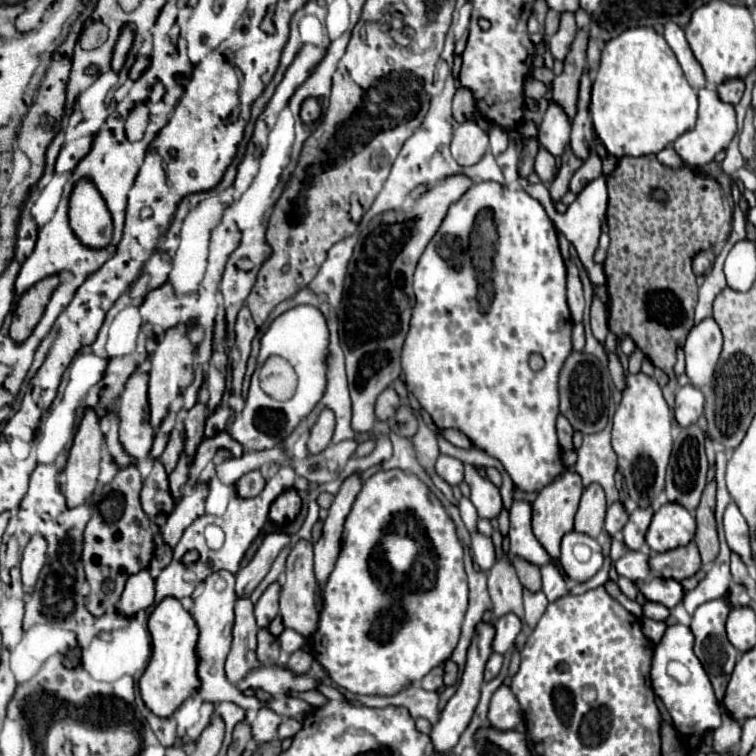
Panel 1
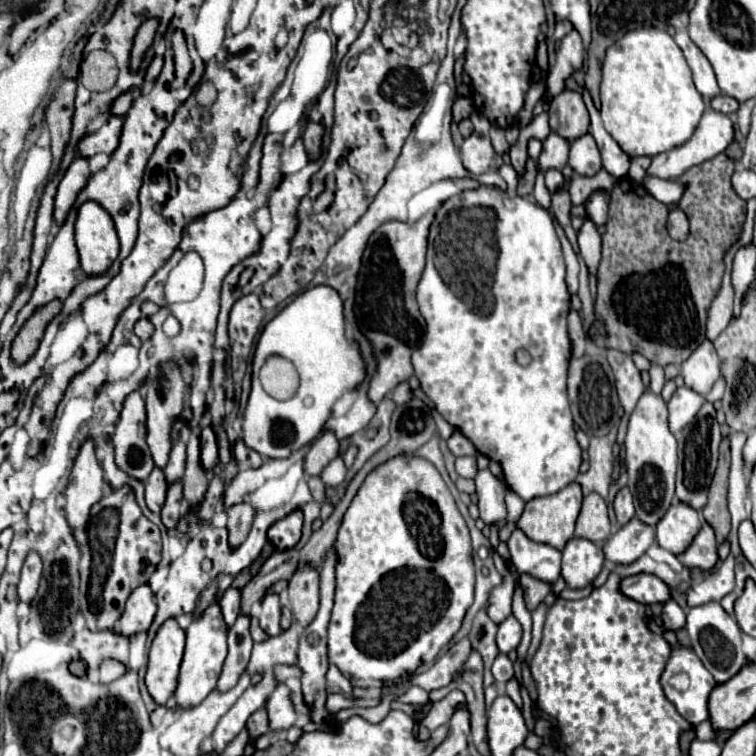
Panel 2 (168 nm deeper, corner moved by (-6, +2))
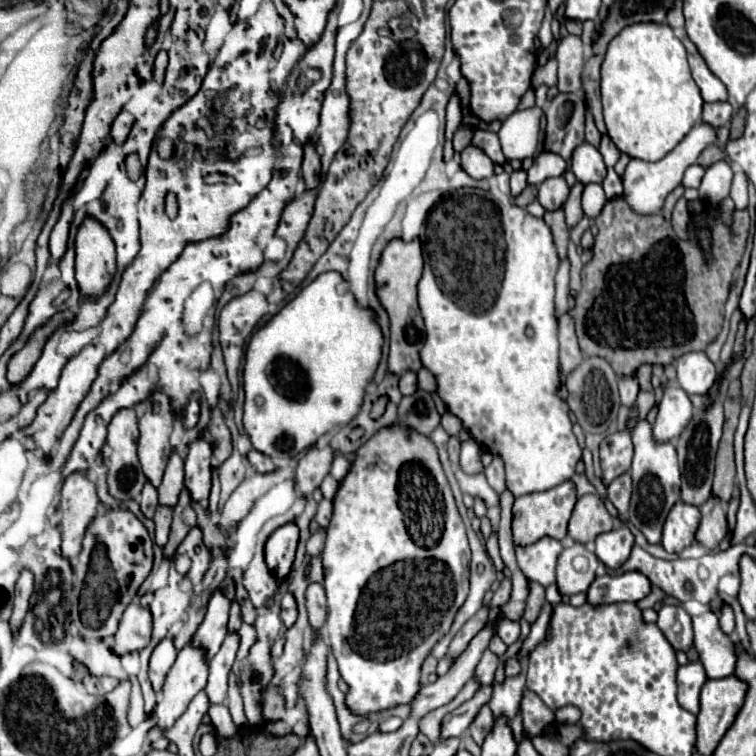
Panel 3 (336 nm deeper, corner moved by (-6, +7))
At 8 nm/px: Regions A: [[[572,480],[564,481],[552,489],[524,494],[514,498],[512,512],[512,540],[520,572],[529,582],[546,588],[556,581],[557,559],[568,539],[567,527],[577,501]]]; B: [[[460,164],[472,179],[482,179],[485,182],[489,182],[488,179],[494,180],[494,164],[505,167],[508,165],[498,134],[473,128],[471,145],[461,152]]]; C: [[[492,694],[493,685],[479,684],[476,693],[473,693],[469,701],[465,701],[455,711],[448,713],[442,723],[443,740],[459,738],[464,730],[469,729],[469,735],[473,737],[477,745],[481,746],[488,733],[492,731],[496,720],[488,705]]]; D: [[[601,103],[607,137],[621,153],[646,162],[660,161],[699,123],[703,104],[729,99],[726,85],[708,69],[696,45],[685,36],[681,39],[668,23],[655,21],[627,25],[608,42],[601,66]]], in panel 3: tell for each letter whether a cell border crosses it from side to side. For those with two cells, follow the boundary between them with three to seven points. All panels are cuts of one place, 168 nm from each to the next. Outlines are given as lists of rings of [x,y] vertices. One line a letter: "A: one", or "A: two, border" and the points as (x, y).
A: two, border (563, 541), (551, 536), (544, 536), (530, 544), (515, 546)
B: two, border (471, 144), (479, 148), (493, 164)
C: two, border (487, 704), (475, 715), (469, 728)
D: two, border (681, 40), (686, 52), (691, 78), (705, 101)

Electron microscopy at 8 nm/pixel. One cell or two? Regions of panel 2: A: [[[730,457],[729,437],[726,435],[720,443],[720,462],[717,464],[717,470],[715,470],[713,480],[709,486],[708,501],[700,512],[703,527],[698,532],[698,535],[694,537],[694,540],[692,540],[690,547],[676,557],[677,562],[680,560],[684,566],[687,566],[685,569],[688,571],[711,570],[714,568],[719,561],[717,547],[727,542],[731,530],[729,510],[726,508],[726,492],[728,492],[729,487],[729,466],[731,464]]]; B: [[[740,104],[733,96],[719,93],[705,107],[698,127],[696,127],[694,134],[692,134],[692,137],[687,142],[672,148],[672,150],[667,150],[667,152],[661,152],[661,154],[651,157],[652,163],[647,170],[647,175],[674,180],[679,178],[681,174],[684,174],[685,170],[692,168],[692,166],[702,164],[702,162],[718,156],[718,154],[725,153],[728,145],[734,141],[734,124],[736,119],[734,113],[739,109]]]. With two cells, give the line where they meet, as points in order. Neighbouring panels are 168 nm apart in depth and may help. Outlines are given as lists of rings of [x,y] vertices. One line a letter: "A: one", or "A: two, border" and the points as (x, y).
A: two, border (703, 520), (711, 528), (719, 544)
B: two, border (708, 106), (721, 111), (733, 115)

